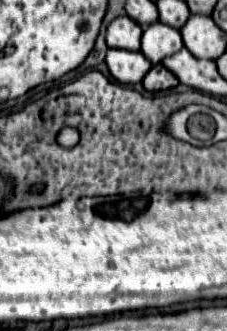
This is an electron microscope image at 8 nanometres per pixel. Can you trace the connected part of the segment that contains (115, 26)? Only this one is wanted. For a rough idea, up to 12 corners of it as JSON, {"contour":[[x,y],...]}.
{"contour":[[128,16],[106,28],[110,48],[138,50],[142,28]]}

